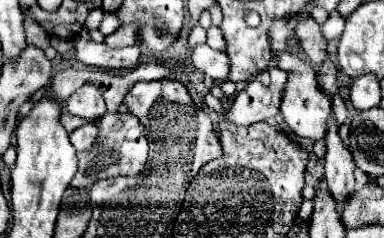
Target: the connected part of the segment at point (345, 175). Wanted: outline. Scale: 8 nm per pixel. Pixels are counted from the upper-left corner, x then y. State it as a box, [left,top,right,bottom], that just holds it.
[325,113,355,205]

